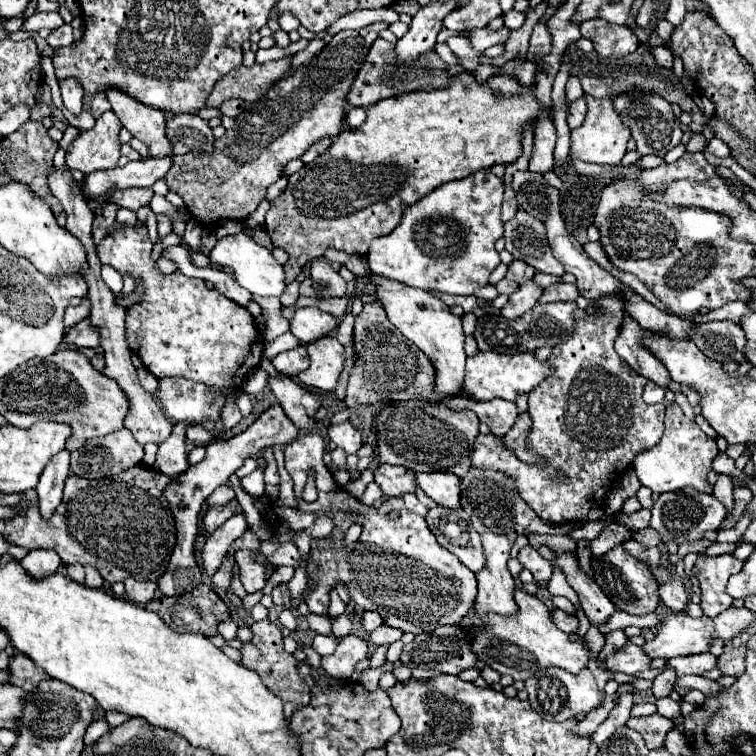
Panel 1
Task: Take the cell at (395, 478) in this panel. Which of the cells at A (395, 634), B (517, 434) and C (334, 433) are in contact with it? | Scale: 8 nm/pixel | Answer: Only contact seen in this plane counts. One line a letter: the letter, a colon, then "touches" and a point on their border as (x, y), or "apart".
A: apart
B: apart
C: apart

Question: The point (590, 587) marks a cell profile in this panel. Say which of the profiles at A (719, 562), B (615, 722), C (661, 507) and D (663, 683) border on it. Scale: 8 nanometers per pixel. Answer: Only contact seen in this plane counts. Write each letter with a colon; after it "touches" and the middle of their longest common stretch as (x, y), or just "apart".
A: apart
B: apart
C: apart
D: apart

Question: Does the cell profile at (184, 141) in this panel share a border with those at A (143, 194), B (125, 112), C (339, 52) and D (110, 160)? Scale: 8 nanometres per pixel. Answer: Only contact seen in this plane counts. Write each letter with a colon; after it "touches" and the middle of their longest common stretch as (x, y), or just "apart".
A: apart
B: touches (167, 137)
C: touches (196, 152)
D: apart

